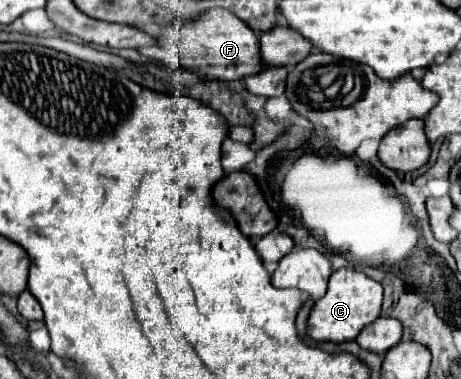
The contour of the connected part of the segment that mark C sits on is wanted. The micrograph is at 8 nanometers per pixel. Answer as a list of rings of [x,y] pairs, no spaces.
[[[338,269],[332,273],[328,291],[322,299],[316,301],[308,317],[308,335],[314,341],[354,341],[358,333],[382,317],[382,285],[360,271]]]

